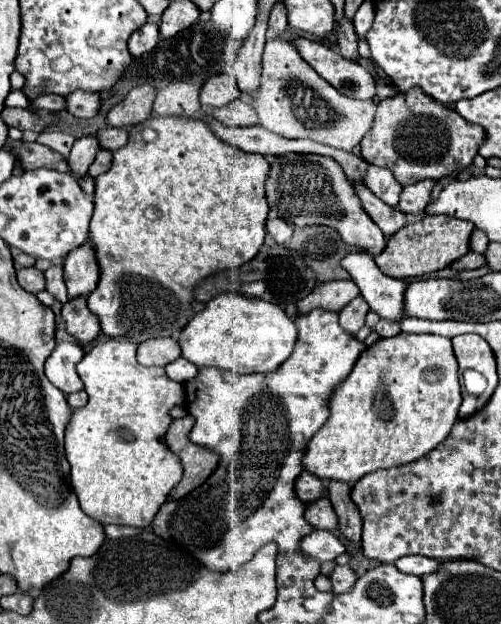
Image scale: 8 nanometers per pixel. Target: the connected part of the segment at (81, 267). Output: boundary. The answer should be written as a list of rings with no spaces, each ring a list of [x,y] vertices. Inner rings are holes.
[[[88,240],[86,244],[66,254],[62,270],[64,270],[64,282],[68,288],[68,296],[70,298],[88,296],[90,290],[94,290],[94,286],[98,284],[98,276],[100,276],[94,244]]]

